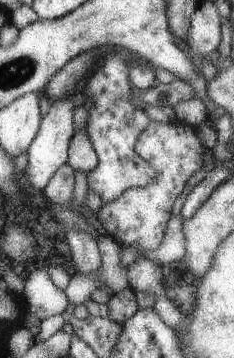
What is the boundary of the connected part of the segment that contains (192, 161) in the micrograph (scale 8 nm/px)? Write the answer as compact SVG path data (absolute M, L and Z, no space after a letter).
M180 120L166 124L160 121L151 121L151 123L140 133L136 146L134 145L135 153L142 157L154 170L155 179L145 187L130 187L124 190L122 194L112 202L103 204L98 212L100 217L99 222L112 236L116 236L116 242L124 242L130 245L132 249L154 250L160 246L165 235L165 228L172 214L172 205L176 202L176 197L182 193L188 179L196 171L199 171L203 166L202 148L203 144L200 138L196 135L196 128Z

